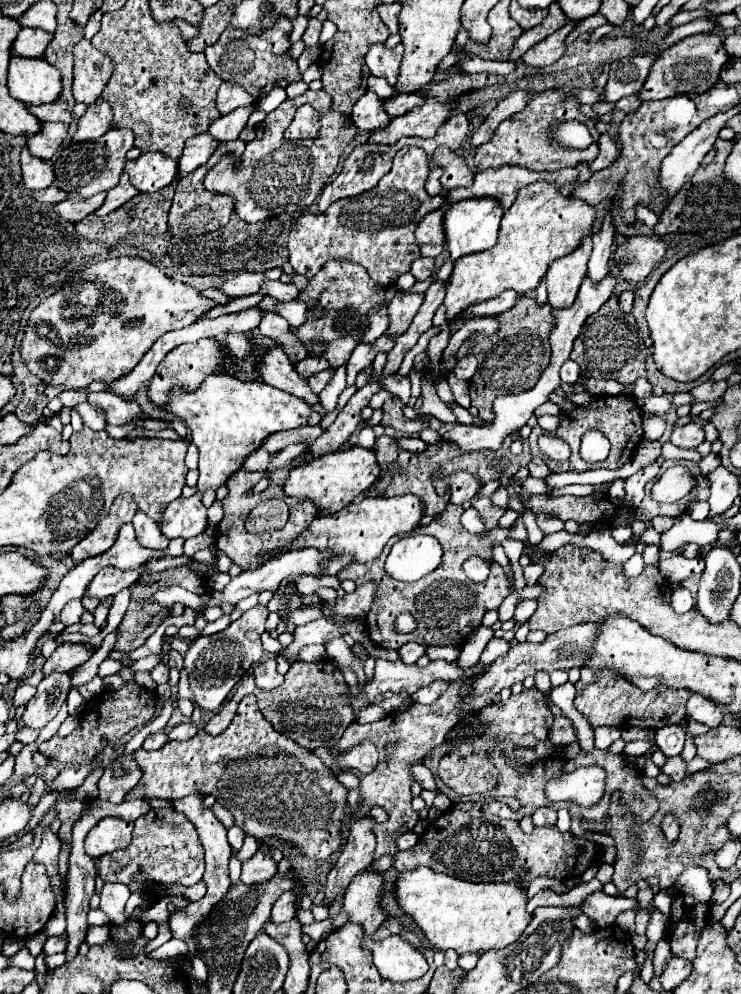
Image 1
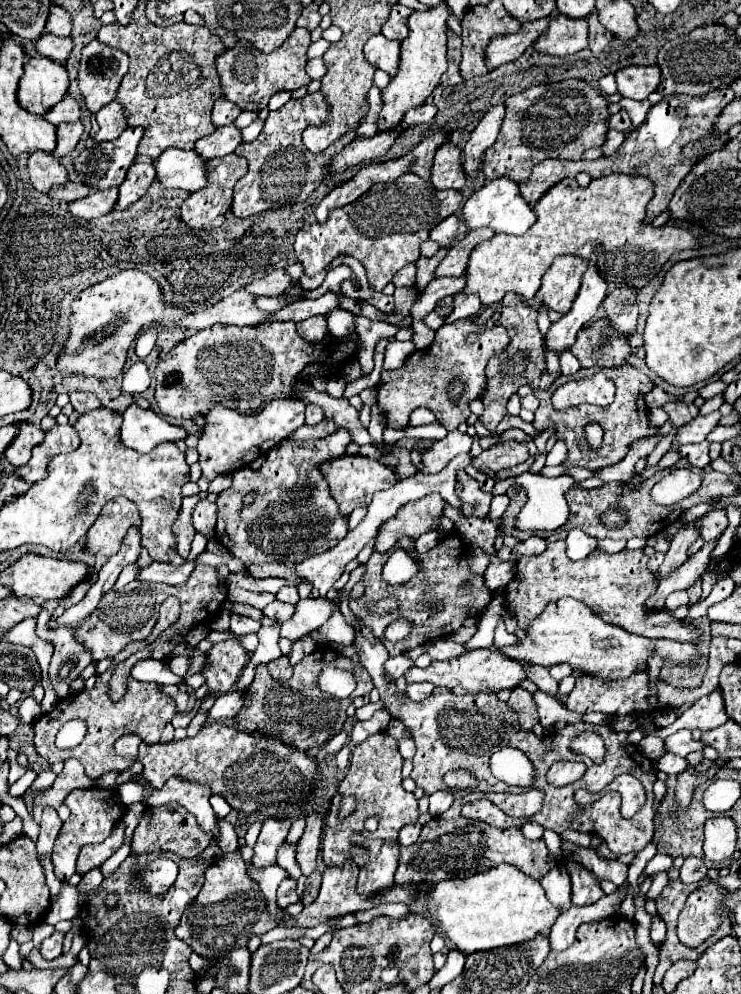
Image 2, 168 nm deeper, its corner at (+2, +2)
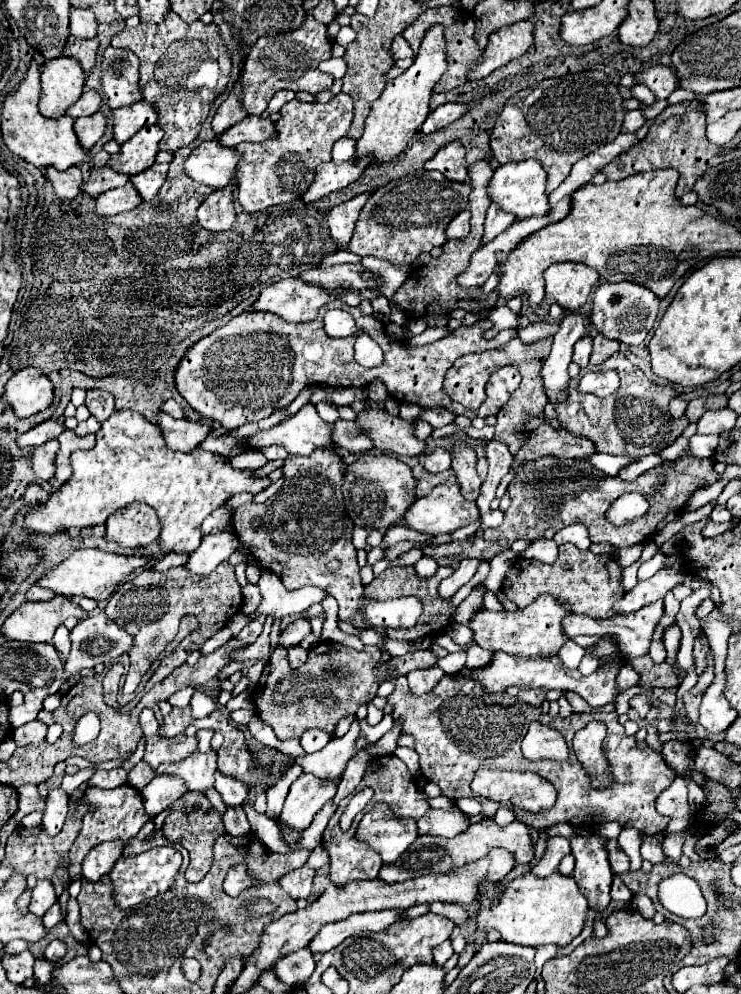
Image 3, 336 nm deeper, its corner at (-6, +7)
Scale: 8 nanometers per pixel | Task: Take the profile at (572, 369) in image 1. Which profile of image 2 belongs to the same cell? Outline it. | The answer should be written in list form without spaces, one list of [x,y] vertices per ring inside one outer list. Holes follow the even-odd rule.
[[[571,351],[561,353],[559,361],[561,361],[561,375],[565,375],[565,377],[571,377],[571,375],[575,375],[575,373],[581,369],[577,357],[575,357]]]

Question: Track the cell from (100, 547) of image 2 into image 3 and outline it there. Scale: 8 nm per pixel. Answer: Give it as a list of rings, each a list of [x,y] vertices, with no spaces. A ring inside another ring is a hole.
[[[133,502],[121,510],[115,510],[105,526],[105,540],[113,540],[125,548],[149,546],[161,532],[157,514],[143,502]]]

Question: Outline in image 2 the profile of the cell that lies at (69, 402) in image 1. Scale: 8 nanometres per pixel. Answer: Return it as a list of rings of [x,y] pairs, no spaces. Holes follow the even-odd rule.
[[[75,391],[75,393],[71,393],[69,397],[71,397],[73,409],[75,409],[79,415],[81,415],[81,413],[89,413],[89,411],[101,407],[101,401],[99,401],[93,393],[79,393],[79,391]]]

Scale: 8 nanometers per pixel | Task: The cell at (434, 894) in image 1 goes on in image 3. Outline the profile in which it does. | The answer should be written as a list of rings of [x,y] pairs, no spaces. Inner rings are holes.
[[[553,872],[547,878],[525,874],[511,880],[509,888],[505,888],[501,882],[483,880],[479,884],[477,904],[475,926],[479,932],[489,934],[491,930],[497,930],[503,942],[521,946],[567,946],[581,932],[587,914],[587,900],[579,892],[575,880],[559,872]]]

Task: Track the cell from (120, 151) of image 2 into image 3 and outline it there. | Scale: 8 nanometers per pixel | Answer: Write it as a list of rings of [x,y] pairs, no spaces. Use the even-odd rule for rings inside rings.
[[[153,124],[141,128],[133,138],[121,144],[117,154],[111,154],[107,166],[121,174],[137,174],[149,168],[155,162],[155,154],[159,152],[159,140],[163,138],[163,130]]]

